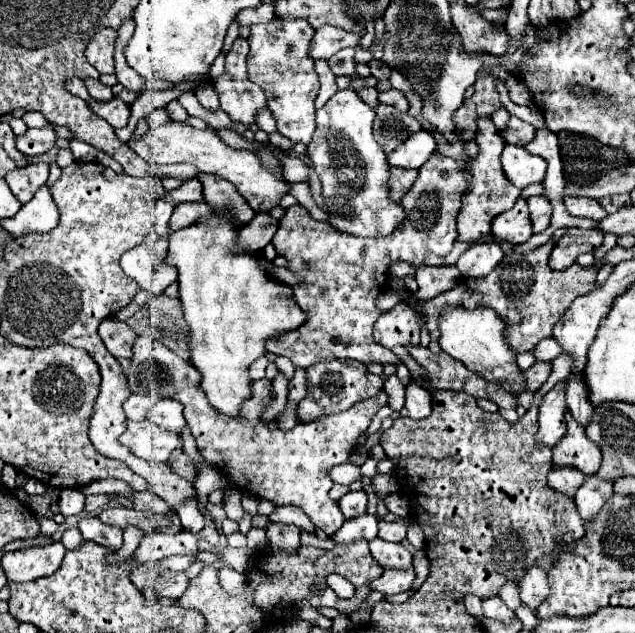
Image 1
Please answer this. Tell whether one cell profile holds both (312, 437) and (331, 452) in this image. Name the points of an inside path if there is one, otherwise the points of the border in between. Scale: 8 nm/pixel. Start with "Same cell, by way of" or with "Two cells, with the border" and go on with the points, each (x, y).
Same cell, by way of (317, 453)

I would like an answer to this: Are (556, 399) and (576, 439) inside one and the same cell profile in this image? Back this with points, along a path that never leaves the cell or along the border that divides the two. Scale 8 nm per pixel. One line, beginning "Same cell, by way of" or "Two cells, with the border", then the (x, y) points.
Two cells, with the border (551, 448), (555, 447), (556, 443), (560, 441), (560, 439), (564, 437), (564, 435), (566, 434), (567, 423), (565, 420), (565, 414), (568, 411)

